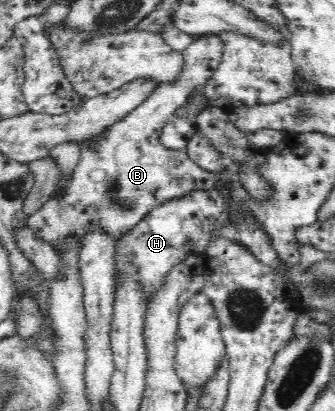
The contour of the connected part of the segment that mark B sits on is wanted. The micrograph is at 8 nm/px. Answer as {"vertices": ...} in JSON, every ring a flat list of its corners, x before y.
{"vertices":[[216,34,198,36,190,44,182,51,184,66,174,81,159,83,144,100,144,103,133,109,124,119,113,123,107,132,95,141,95,144,88,146,88,142,80,143,81,158,68,187,65,189,64,197,60,201,59,199,50,199,26,221,27,226,40,239,53,246,68,235,75,235,81,241,84,237,84,231,92,223,99,223,99,226,107,231,112,239,116,240,120,237,120,233,129,232,142,221,144,215,150,213,154,207,160,206,164,201,186,196,196,189,211,191,214,187,212,172,204,171,204,168,194,163,186,150,168,149,160,139,164,126,176,115,176,109,185,104,190,93,202,89,221,63,224,44]]}

